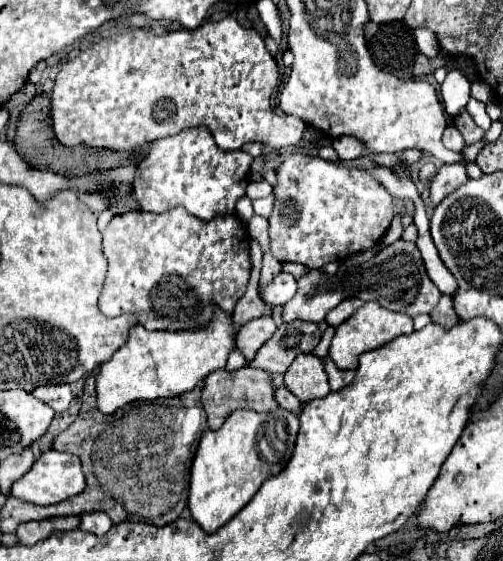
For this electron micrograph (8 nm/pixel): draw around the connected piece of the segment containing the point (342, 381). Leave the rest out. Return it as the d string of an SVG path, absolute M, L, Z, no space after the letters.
M331 359L325 361L325 371L327 371L327 377L329 377L331 391L339 391L339 389L347 387L355 377L355 371L341 371L341 369L335 367L335 363Z

